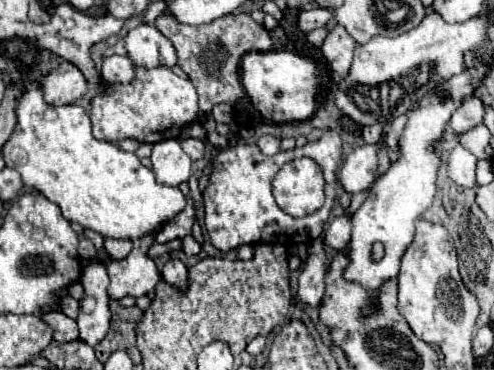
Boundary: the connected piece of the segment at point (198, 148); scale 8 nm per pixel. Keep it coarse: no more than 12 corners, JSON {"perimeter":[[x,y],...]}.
{"perimeter":[[180,139],[192,161],[202,159],[204,141]]}

